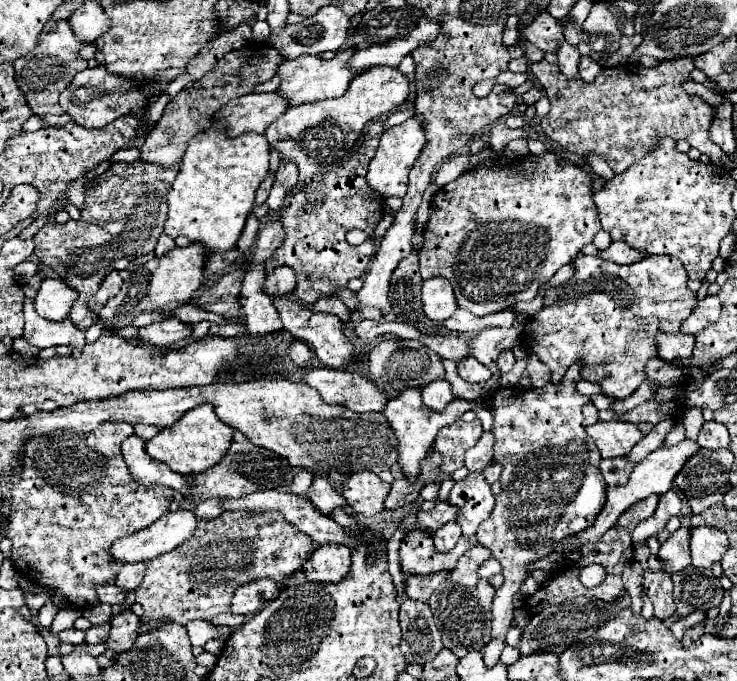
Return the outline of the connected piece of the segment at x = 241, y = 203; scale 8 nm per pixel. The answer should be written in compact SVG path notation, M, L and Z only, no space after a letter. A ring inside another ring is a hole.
M210 127L194 135L182 157L180 171L168 193L168 219L164 233L184 235L200 241L208 249L226 251L238 241L246 217L254 207L258 185L268 175L268 139L260 133L228 137L220 127Z

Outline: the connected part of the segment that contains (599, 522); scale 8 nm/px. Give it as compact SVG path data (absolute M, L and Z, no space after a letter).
M684 439L682 443L674 445L674 447L660 447L658 451L650 453L644 461L640 461L634 471L630 473L630 481L626 485L620 485L620 487L608 487L608 499L606 499L606 505L602 509L602 513L596 517L594 525L588 527L586 531L580 531L576 537L578 537L578 547L590 543L590 541L598 541L610 527L616 525L618 517L628 509L632 507L634 503L650 497L650 495L664 495L668 489L672 489L674 485L674 479L676 475L680 473L680 469L684 467L684 463L696 455L700 451L700 445L696 441L690 441L690 439Z

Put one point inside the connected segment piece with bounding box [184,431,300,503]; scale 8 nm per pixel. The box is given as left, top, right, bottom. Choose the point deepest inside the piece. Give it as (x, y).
(245, 469)

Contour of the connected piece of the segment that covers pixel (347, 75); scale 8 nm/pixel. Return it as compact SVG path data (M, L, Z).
M344 49L344 51L338 51L334 59L326 61L326 59L320 59L316 55L300 55L298 59L292 59L292 61L284 61L280 65L280 89L278 93L286 93L290 97L290 107L294 105L304 105L304 103L316 103L316 101L322 101L322 99L334 99L334 97L342 97L350 85L350 81L360 75L362 71L366 69L352 69L348 65L348 59L354 55L352 49Z

